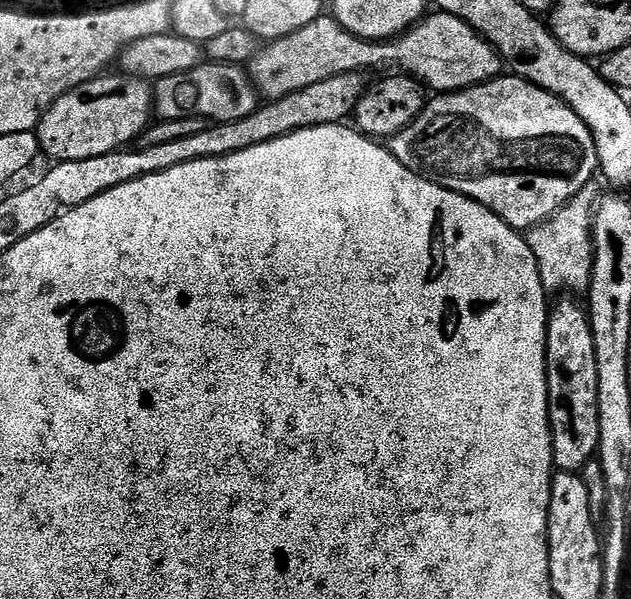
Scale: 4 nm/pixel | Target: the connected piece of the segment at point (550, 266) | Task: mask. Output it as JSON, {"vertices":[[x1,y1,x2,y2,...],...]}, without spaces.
{"vertices":[[594,183,586,184,566,206,526,233,526,242,537,258,541,282,548,293,583,294,590,289,595,261,595,243,591,231,595,225,597,201,601,196,595,187]]}

